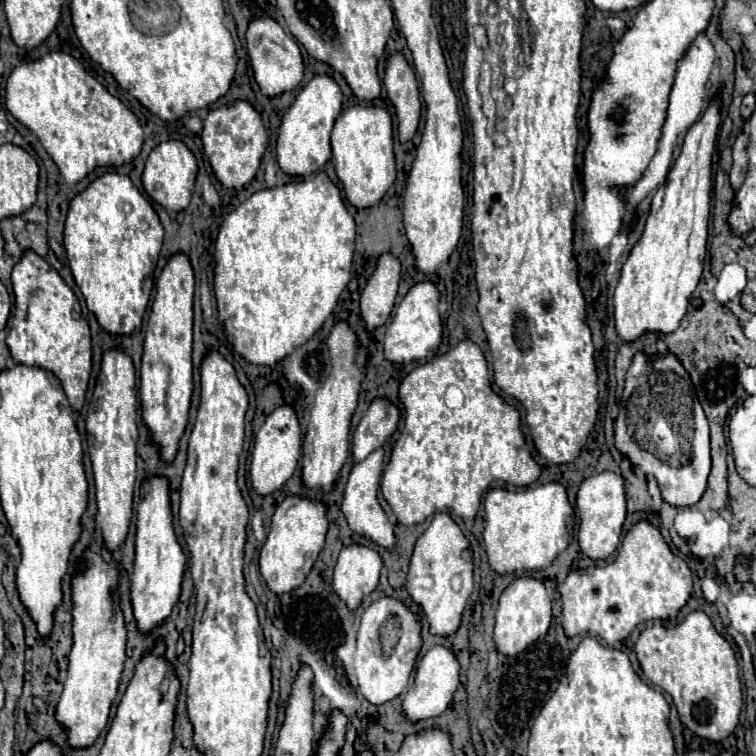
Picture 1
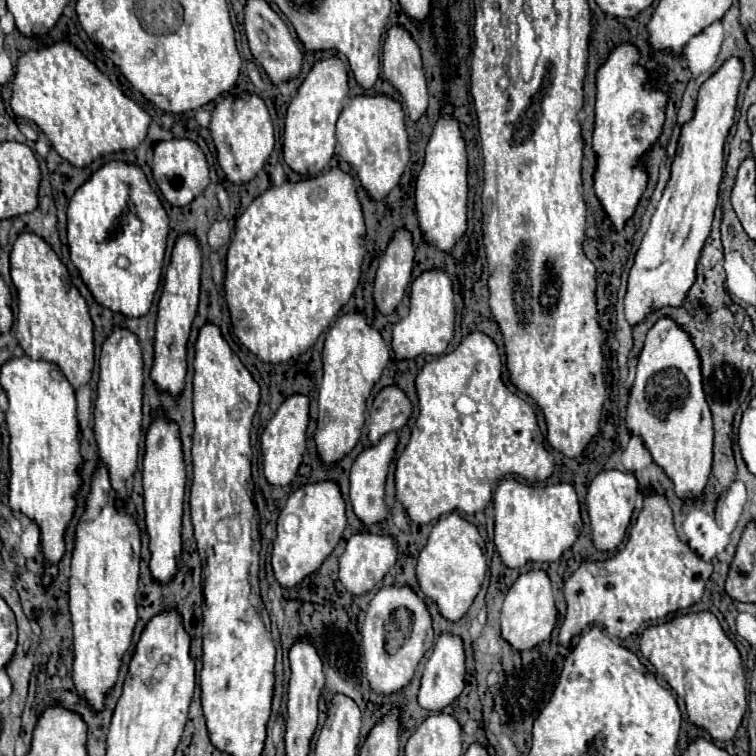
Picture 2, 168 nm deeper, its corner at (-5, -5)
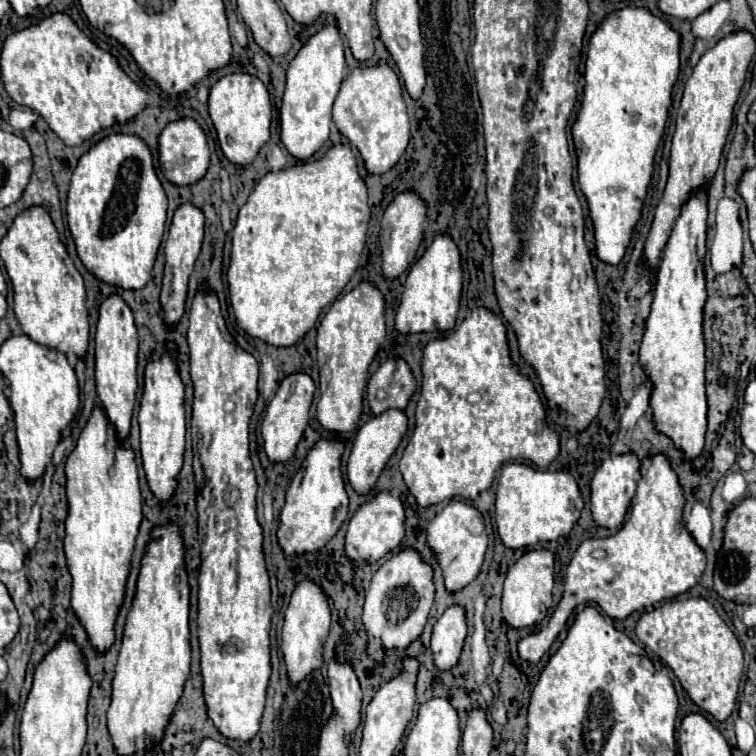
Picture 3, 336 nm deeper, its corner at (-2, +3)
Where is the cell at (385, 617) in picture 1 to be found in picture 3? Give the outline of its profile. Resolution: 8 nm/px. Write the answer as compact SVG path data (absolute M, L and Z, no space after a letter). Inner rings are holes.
M415 550L399 552L373 574L363 606L363 626L369 636L367 642L369 658L383 664L387 650L407 650L407 646L423 634L435 598L431 574L433 574L431 566L427 566L421 560L419 552Z

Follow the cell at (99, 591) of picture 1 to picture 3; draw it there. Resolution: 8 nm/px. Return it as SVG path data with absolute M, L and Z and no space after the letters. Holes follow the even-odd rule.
M99 404L83 428L75 450L67 458L67 534L65 556L73 578L71 608L87 632L95 652L105 654L113 646L113 626L125 600L125 584L141 524L141 494L133 450L121 444Z

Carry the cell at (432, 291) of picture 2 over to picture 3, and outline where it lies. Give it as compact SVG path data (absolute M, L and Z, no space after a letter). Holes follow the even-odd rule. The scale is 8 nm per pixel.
M437 236L425 254L413 264L407 274L401 304L395 316L395 328L401 334L419 332L447 332L455 326L459 300L461 300L461 256L449 236Z

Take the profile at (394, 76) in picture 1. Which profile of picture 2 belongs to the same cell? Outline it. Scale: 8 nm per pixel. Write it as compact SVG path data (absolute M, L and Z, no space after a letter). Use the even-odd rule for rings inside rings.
M390 26L386 32L384 48L382 48L382 68L388 82L392 82L398 92L402 94L410 118L416 122L428 108L428 88L426 88L426 76L422 66L422 54L418 44L414 42L412 34L404 26Z

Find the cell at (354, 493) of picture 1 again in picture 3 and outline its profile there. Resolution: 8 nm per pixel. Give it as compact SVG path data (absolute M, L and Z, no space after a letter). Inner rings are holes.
M387 410L385 414L371 418L367 424L363 424L359 428L359 432L353 440L349 460L347 460L347 478L349 478L349 484L353 486L353 490L357 494L365 496L375 488L383 466L387 464L391 454L397 450L397 446L399 446L401 438L405 436L405 432L407 432L407 418L401 410Z

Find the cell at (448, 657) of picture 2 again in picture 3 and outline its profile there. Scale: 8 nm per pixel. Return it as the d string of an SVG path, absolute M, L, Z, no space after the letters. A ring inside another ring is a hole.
M461 606L447 608L433 626L433 636L429 644L433 654L433 664L437 670L447 672L459 662L465 636L467 636L465 610Z

